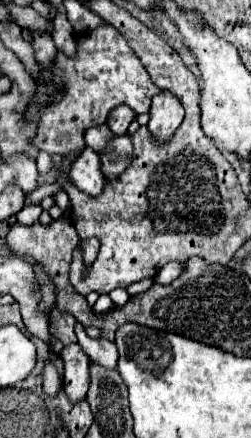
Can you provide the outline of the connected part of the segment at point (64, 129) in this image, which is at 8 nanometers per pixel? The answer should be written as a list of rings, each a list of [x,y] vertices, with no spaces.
[[[110,24],[80,34],[74,56],[66,56],[58,50],[52,66],[42,66],[40,62],[38,66],[42,68],[42,80],[34,80],[36,94],[22,118],[36,124],[34,146],[48,154],[62,156],[84,150],[84,132],[104,124],[112,108],[126,104],[136,114],[150,112],[150,100],[160,92],[126,38]]]

